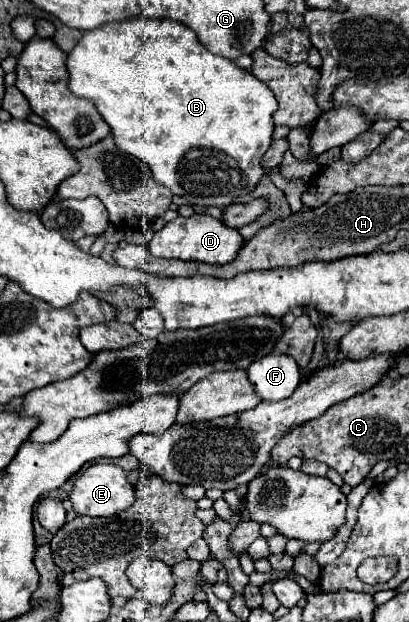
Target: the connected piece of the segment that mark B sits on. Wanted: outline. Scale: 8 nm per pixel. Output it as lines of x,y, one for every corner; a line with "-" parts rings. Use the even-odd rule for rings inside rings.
139,18
133,22
107,22
103,26
99,26
97,30
89,30
83,34
83,38
77,42
77,46
71,50
69,58
67,58
67,70
69,70
69,88
75,96
81,98
89,98
95,102
99,114
103,116
103,120
111,126
113,130
113,138
117,148
121,148
127,154
133,154
137,158
141,158
143,162
149,164
155,180
163,186
167,186
173,194
183,196
191,206
229,206
235,202
235,198
239,196
247,196
255,190
257,182
261,180
261,176
265,174
263,166
261,166
261,156
267,152
271,140
273,140
273,112
277,110
277,100
273,96
273,92
261,82
257,80
251,72
241,70
235,62
221,58
217,54
211,54
195,36
195,32
191,28
187,28
185,24
177,22
177,20
155,20
155,18

